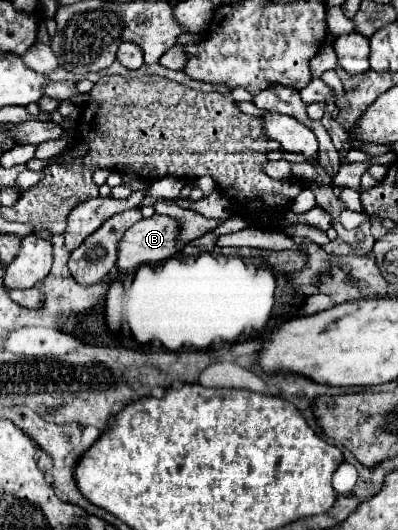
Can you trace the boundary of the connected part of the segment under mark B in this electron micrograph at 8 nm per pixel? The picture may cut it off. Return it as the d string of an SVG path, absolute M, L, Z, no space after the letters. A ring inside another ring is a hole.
M153 214L137 222L119 242L119 272L131 272L141 264L157 264L171 258L177 252L179 232L179 220L163 214Z

